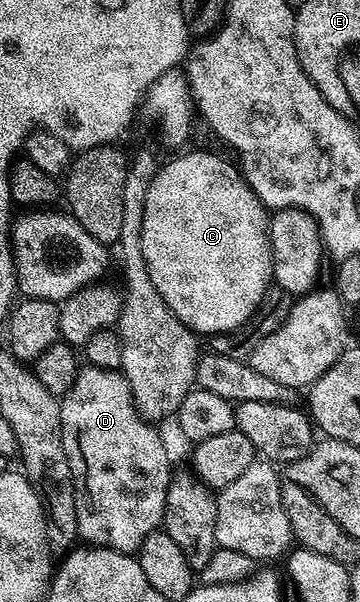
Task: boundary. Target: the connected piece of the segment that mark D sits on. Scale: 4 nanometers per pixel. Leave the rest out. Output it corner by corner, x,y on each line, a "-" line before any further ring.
82,366
80,374
75,379
75,385
69,387
60,400
61,404
61,436
63,437
63,449
67,453
67,461
71,465
71,477
75,485
75,513
78,514
78,536
86,544
95,547
110,547
112,551
124,551
126,553
136,553
141,550
143,541
152,531
158,530
162,526
165,518
165,502
167,501
167,489
171,478
169,471
169,451
165,448
165,443
161,440
161,435
156,431
154,424
141,414
131,393
131,385
125,380
124,374
120,370
108,371
98,367

